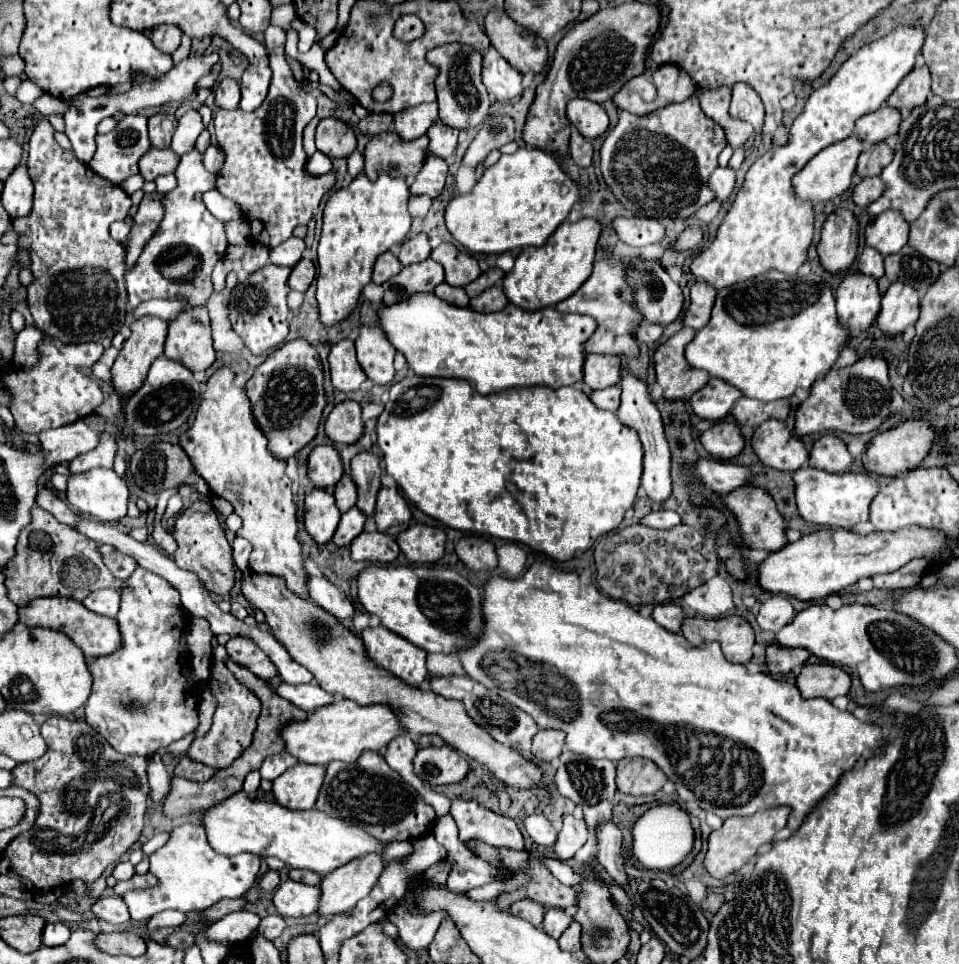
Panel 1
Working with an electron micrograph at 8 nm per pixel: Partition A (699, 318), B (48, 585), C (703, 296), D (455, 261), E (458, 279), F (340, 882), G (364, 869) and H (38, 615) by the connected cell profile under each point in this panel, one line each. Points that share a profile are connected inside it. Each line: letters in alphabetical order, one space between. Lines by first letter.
A C
B
D E
F G
H

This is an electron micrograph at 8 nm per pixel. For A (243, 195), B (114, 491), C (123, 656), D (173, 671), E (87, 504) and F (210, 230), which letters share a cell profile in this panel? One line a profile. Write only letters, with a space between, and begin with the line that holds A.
A
B E
C D
F

